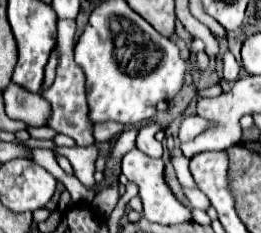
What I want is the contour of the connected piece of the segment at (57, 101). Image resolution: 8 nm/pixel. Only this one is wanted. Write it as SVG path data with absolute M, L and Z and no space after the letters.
M59 20L57 24L57 48L59 48L59 64L55 82L41 92L41 96L51 104L51 116L47 126L57 134L65 134L75 140L77 146L91 146L93 140L93 124L87 118L87 100L85 100L85 74L73 60L73 38L75 38L75 20Z

